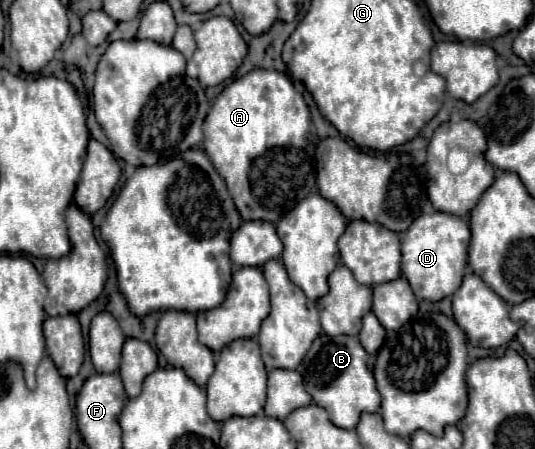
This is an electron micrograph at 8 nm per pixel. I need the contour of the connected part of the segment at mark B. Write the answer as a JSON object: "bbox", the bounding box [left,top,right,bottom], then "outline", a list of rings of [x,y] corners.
{"bbox":[298,334,380,430],"outline":[[[320,334],[314,340],[302,364],[298,366],[298,372],[304,378],[306,392],[314,398],[318,406],[322,406],[330,414],[330,420],[338,428],[352,430],[356,428],[358,418],[364,412],[380,410],[380,394],[376,390],[376,380],[374,380],[374,362],[376,358],[366,354],[356,336],[332,338]]]}

